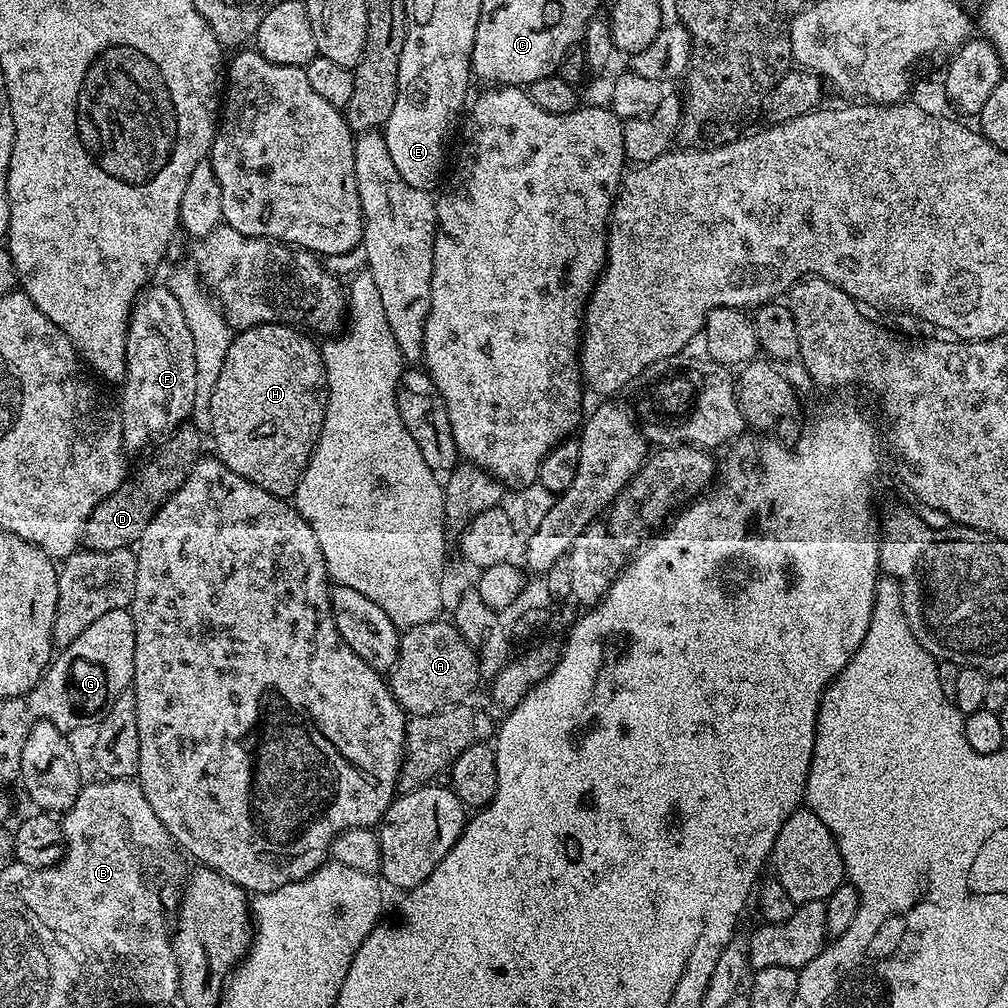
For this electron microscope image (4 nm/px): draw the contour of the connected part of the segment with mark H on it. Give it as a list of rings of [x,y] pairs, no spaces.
[[[256,324],[252,328],[237,331],[231,337],[231,344],[229,349],[226,350],[226,358],[222,364],[221,374],[218,375],[218,382],[215,383],[213,393],[210,394],[209,412],[213,422],[210,440],[216,443],[215,455],[227,468],[234,470],[234,474],[254,482],[254,486],[262,486],[262,490],[266,490],[270,494],[285,498],[291,497],[295,493],[298,482],[310,462],[312,452],[316,449],[316,443],[320,437],[322,422],[328,405],[328,379],[324,369],[324,359],[320,353],[321,345],[319,343],[315,344],[311,339],[315,340],[311,335],[301,331],[299,327],[290,324]]]

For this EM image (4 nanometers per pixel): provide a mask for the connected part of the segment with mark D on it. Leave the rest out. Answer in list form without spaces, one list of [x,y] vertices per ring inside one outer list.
[[[181,426],[167,438],[161,439],[155,445],[156,456],[145,462],[144,469],[136,473],[133,471],[130,479],[114,490],[114,494],[94,506],[84,527],[83,547],[89,552],[105,552],[139,544],[146,526],[150,526],[150,518],[154,518],[154,514],[158,514],[160,507],[172,497],[174,490],[186,482],[190,470],[201,459],[200,441],[202,435],[191,426]]]

